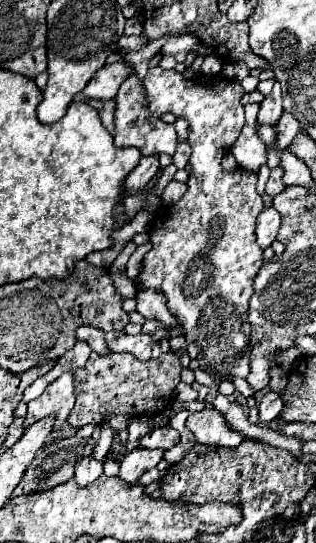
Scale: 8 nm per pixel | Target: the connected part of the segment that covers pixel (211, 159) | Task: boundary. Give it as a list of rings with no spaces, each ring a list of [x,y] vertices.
[[[152,67],[152,69],[148,69],[148,75],[146,75],[146,79],[144,79],[144,87],[146,87],[146,93],[148,93],[148,101],[150,101],[150,113],[152,115],[156,115],[156,117],[160,117],[160,115],[164,115],[164,113],[168,113],[168,105],[172,105],[170,107],[170,113],[174,113],[176,117],[184,117],[188,123],[190,123],[190,137],[188,137],[188,143],[192,143],[192,159],[190,159],[190,165],[192,165],[192,173],[190,173],[190,179],[188,179],[188,191],[184,193],[184,197],[178,201],[178,203],[174,203],[174,205],[168,205],[168,207],[162,207],[162,209],[158,209],[156,211],[156,215],[154,215],[154,221],[152,221],[152,231],[150,231],[150,241],[152,241],[152,249],[144,255],[144,271],[142,271],[142,275],[140,275],[140,279],[138,279],[138,287],[142,287],[142,289],[158,289],[158,291],[162,291],[164,295],[166,295],[166,299],[168,299],[168,309],[170,309],[170,313],[180,321],[180,325],[184,327],[184,337],[186,337],[186,343],[188,343],[188,355],[190,355],[190,359],[198,359],[200,361],[200,367],[204,369],[204,371],[208,371],[212,377],[242,377],[242,379],[246,379],[248,377],[248,371],[250,371],[250,367],[248,367],[248,359],[250,359],[250,323],[248,323],[248,301],[250,301],[250,297],[252,297],[252,293],[254,293],[254,277],[256,277],[256,273],[258,273],[258,269],[262,267],[262,247],[258,247],[258,243],[256,243],[256,233],[254,233],[254,229],[256,229],[256,219],[258,219],[258,215],[260,215],[260,209],[264,207],[264,203],[262,203],[262,197],[258,195],[258,191],[256,191],[256,175],[252,173],[252,171],[246,171],[246,169],[242,169],[242,167],[236,167],[236,169],[232,169],[232,171],[224,171],[222,169],[222,157],[230,151],[230,147],[232,147],[232,143],[236,141],[236,137],[240,135],[240,131],[242,131],[242,127],[244,127],[244,107],[242,107],[242,103],[240,103],[240,99],[242,99],[242,95],[246,93],[244,89],[242,89],[242,85],[240,85],[240,81],[236,81],[236,79],[228,79],[228,77],[222,77],[222,75],[200,75],[200,77],[196,77],[196,79],[192,79],[192,81],[186,81],[180,73],[176,73],[174,69],[170,69],[170,71],[164,71],[162,67]]]

